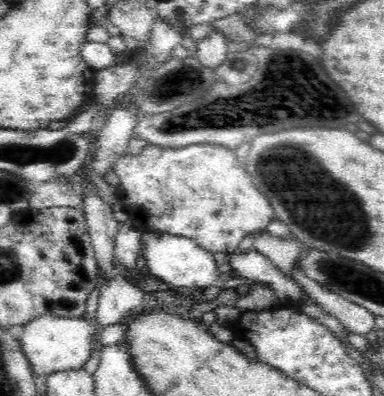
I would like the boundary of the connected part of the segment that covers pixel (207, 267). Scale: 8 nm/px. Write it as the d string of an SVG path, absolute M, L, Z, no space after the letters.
M144 231L141 237L142 255L148 272L174 287L200 287L220 283L218 265L212 252L202 249L194 240L161 231Z

